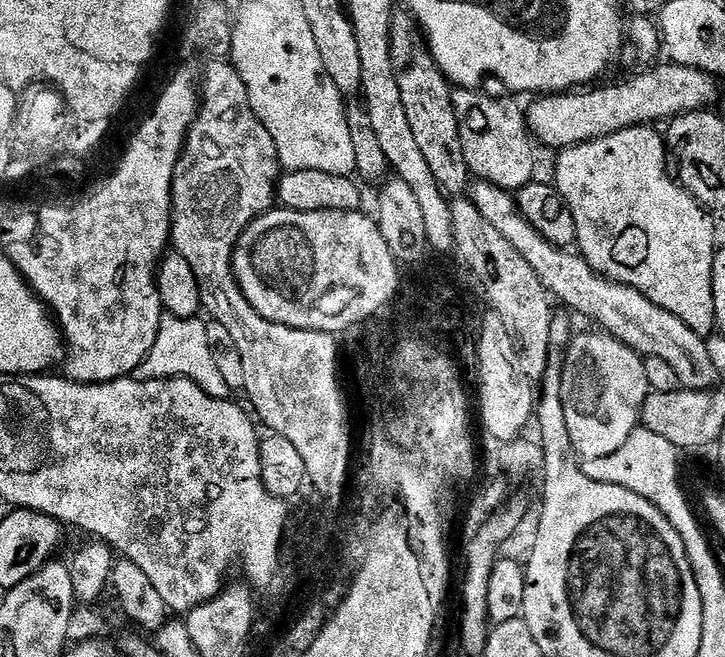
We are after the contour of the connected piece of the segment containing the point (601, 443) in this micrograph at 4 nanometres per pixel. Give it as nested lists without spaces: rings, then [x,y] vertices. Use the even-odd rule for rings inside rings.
[[[603,330],[595,331],[584,332],[581,336],[573,335],[567,341],[564,354],[566,430],[570,434],[573,453],[584,460],[606,458],[606,454],[614,454],[614,450],[623,446],[626,438],[630,438],[632,431],[641,423],[640,411],[650,391],[640,353]]]

